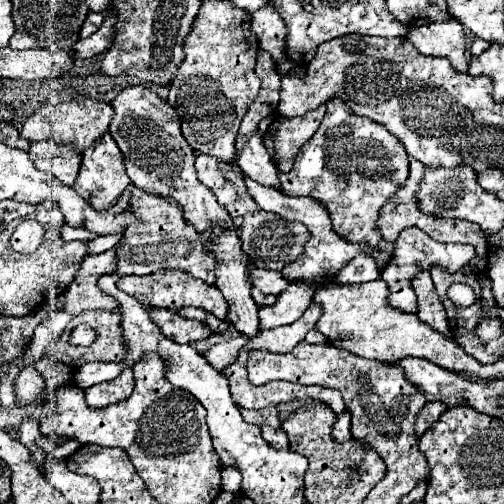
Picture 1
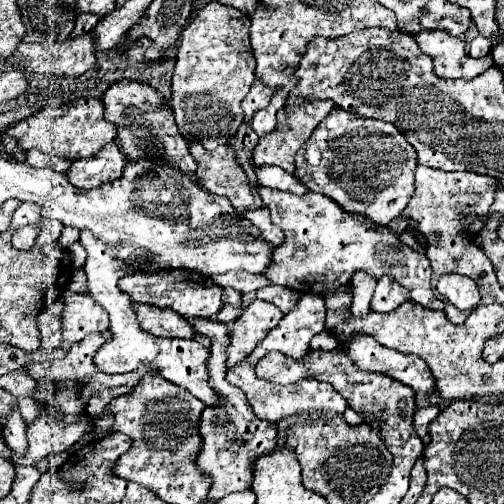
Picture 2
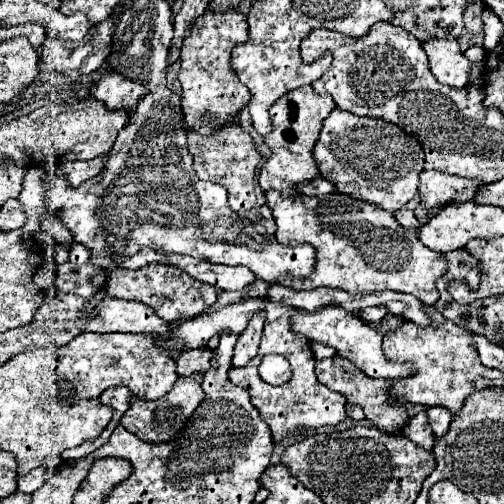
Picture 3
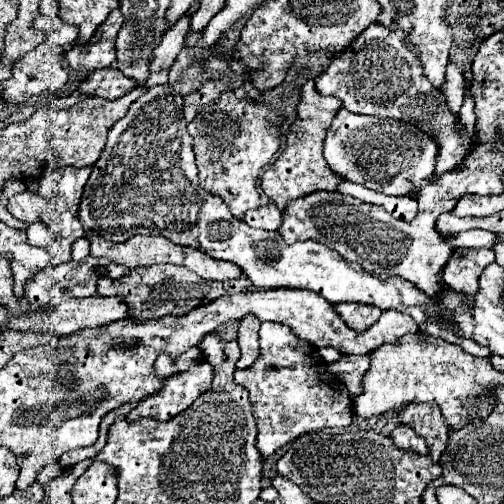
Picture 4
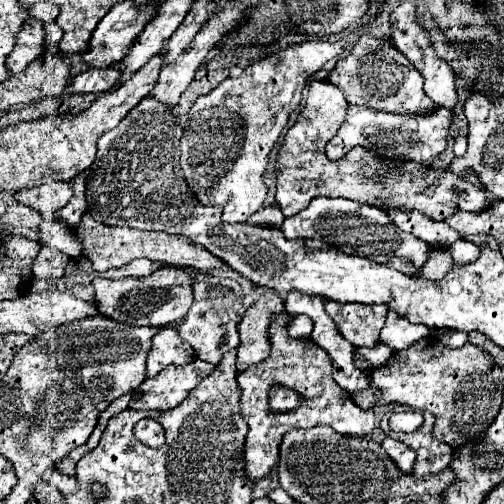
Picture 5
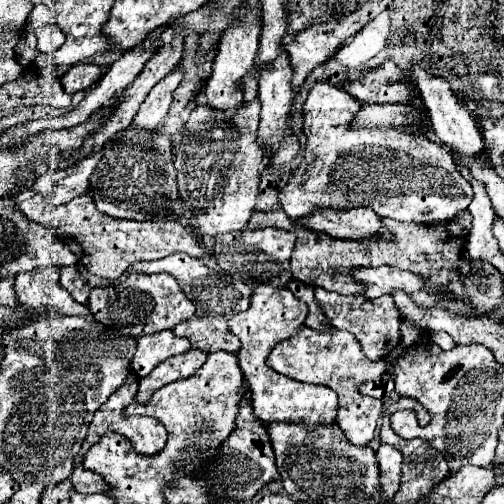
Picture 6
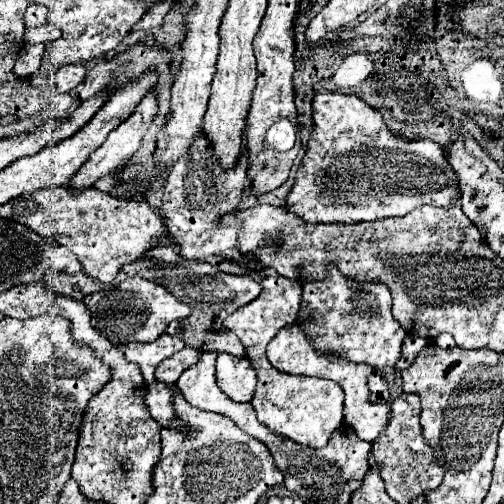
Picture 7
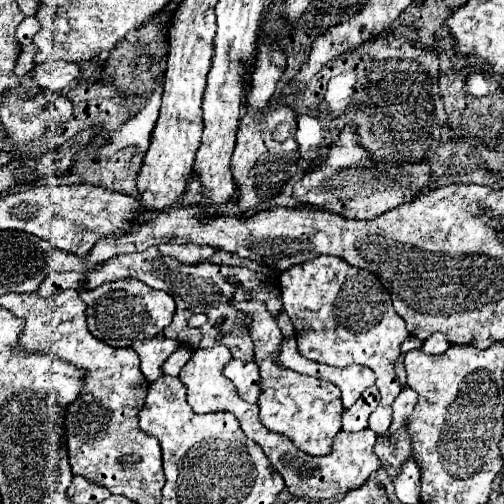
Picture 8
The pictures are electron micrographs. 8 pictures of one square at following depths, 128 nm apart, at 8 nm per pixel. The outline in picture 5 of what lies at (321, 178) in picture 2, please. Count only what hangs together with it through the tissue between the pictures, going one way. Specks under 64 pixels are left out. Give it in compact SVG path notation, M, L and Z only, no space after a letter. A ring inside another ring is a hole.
M348 106L346 122L338 130L338 134L328 142L326 156L330 160L340 160L354 146L364 146L368 150L374 150L378 158L404 160L404 162L412 160L428 168L446 150L452 116L454 112L448 108L438 108L432 116L416 116L416 114L388 114L388 112L368 110L360 106Z

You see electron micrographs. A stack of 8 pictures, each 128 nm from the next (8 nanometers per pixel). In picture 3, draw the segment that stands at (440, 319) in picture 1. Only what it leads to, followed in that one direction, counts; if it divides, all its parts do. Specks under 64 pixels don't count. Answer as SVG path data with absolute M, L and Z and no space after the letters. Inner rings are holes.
M268 190L266 204L272 208L272 216L276 220L278 232L276 240L280 244L292 246L292 244L312 244L316 248L318 260L312 276L308 280L280 280L282 286L290 286L296 290L312 290L318 286L326 288L338 288L346 290L350 294L370 294L370 292L384 292L384 290L394 290L394 292L404 292L416 296L422 304L434 306L438 300L438 290L434 282L448 270L448 264L442 260L440 254L432 252L418 240L418 230L408 230L394 218L393 214L376 208L374 204L354 200L350 196L342 196L338 192L326 194L326 196L280 196L280 192Z

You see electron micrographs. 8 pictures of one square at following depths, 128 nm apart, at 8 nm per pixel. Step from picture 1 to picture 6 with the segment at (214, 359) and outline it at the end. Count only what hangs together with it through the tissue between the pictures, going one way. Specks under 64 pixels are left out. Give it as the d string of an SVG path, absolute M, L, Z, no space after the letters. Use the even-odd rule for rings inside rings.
M260 284L252 298L250 298L250 308L246 312L236 314L230 322L228 328L232 334L236 334L242 342L238 356L238 364L242 368L244 378L250 382L252 388L252 404L254 412L260 420L264 422L294 422L294 424L304 424L304 426L320 426L320 424L334 424L336 418L336 406L338 406L338 396L326 386L316 386L316 384L304 384L290 380L272 368L266 366L268 352L284 338L294 336L302 326L308 316L308 306L300 300L294 298L294 294L288 288L274 288L270 284Z

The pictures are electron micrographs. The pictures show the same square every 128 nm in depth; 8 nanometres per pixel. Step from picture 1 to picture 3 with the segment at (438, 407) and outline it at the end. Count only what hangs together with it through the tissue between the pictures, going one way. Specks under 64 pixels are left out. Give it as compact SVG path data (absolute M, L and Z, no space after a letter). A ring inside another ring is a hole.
M418 412L414 418L410 418L410 422L404 428L404 436L428 452L434 446L434 436L432 430L428 428L428 418L424 416L424 412Z

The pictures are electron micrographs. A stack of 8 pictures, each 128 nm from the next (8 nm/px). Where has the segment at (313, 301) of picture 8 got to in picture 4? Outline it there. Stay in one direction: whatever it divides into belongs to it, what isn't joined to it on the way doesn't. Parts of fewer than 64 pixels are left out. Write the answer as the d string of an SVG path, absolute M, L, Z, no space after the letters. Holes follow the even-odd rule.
M348 302L348 304L338 304L336 306L338 314L342 316L342 320L354 328L356 332L364 332L368 330L382 314L380 308L370 306L370 304L356 304L356 302Z

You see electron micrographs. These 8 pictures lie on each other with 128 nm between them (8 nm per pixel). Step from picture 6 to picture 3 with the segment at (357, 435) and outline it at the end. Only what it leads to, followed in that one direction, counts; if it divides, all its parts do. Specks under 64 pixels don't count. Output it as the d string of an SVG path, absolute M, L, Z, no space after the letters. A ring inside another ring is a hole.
M282 316L282 318L266 324L258 356L252 358L242 368L230 368L228 378L232 384L250 392L250 400L256 406L256 410L260 412L262 420L270 426L274 442L280 442L284 436L296 434L302 428L320 428L320 426L328 426L328 424L336 426L338 422L342 422L346 418L344 396L336 394L334 390L330 390L328 386L318 382L316 372L314 372L314 354L310 350L310 342L304 340L304 336L296 336L296 332L292 332L292 322L288 320L288 316ZM270 352L282 354L292 364L294 376L284 386L270 386L258 376L260 360Z

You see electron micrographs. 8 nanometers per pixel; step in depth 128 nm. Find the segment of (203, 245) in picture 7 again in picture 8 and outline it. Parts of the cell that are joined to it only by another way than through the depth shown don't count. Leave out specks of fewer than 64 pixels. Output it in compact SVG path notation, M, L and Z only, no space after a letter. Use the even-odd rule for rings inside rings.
M192 176L192 180L188 182L186 192L180 196L178 204L200 204L200 178ZM160 244L158 250L164 256L176 256L180 262L198 264L202 260L208 260L218 248L214 248L214 246L198 246L198 244Z

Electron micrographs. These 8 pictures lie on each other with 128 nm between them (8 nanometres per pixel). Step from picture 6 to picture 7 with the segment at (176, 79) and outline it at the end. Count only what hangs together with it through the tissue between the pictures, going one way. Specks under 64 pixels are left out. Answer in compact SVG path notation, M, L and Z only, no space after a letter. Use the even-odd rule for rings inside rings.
M148 92L148 94L142 98L142 102L136 106L134 114L132 114L128 120L124 120L124 122L106 138L106 142L94 152L94 156L88 158L88 160L80 166L80 170L78 170L78 172L74 174L74 178L70 180L70 190L72 190L72 192L82 192L84 188L90 188L98 178L102 178L102 176L110 174L112 170L116 170L116 168L122 164L124 158L130 158L130 156L140 148L140 144L142 144L142 140L144 140L144 136L146 136L146 132L148 132L148 128L150 128L150 124L152 124L152 120L154 120L156 112L158 112L156 92Z

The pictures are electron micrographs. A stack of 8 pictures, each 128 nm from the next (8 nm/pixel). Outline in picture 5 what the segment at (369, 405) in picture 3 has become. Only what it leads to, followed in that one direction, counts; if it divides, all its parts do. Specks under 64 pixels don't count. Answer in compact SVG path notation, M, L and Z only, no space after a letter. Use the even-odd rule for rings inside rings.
M380 342L372 348L360 348L360 356L354 356L354 364L356 364L356 368L360 368L360 360L364 360L364 364L372 364L372 368L374 368L374 366L386 364L386 360L390 356L392 356L392 350Z

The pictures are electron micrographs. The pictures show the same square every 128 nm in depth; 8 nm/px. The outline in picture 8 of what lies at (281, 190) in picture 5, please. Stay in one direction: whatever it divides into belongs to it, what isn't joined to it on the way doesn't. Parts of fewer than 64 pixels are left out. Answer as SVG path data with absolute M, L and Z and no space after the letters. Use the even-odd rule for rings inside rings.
M346 124L334 144L326 148L322 164L312 164L300 182L294 186L294 198L316 210L336 212L346 220L374 220L384 212L414 200L432 182L432 168L428 160L376 160L362 148L358 126Z

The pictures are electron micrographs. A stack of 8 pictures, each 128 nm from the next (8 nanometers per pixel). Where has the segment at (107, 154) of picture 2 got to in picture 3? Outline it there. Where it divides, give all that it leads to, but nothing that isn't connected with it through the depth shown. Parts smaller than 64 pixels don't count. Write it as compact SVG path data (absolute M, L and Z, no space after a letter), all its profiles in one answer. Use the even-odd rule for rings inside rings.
M98 156L88 162L66 162L58 168L58 174L64 176L72 186L80 186L82 182L102 174L106 168L106 160L108 156Z

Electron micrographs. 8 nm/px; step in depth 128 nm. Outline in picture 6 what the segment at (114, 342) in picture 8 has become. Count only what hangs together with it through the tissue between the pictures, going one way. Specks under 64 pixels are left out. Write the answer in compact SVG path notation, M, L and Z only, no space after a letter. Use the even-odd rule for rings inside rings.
M136 272L128 274L126 280L116 280L110 282L108 286L96 286L90 292L88 308L100 324L118 330L122 336L132 338L172 330L182 320L188 320L196 310L172 274L136 274Z

